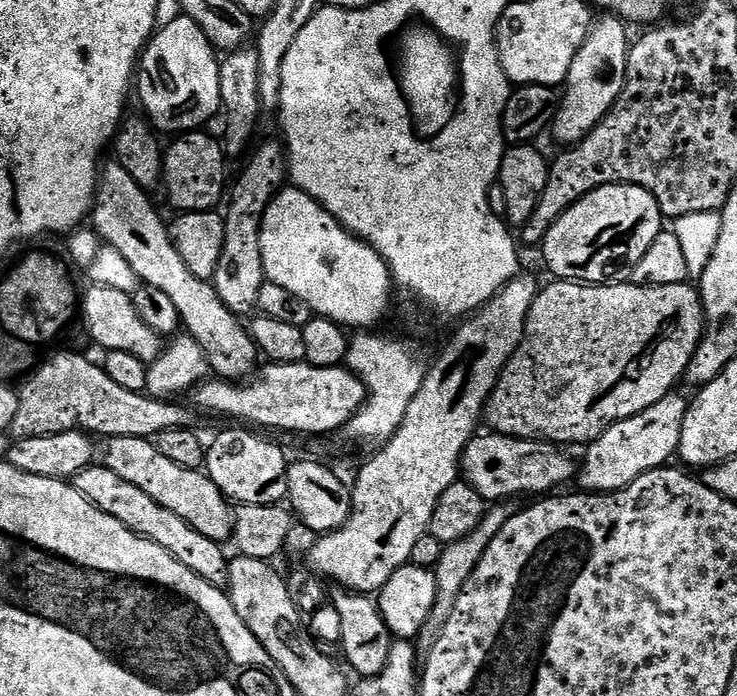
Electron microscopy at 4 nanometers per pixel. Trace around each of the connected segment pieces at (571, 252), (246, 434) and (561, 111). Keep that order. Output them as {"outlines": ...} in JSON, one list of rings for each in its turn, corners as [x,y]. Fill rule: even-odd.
{"outlines":[[[[607,184],[574,202],[550,226],[542,245],[544,260],[560,282],[616,282],[642,262],[642,254],[650,250],[665,224],[654,194],[633,184]]],[[[240,426],[228,427],[232,428],[218,433],[216,441],[209,443],[206,448],[206,471],[214,486],[222,490],[228,501],[237,505],[279,505],[288,494],[289,457],[284,457],[283,450],[274,441],[264,437],[267,435]]],[[[604,14],[593,23],[588,30],[588,40],[578,50],[574,62],[570,66],[570,74],[564,79],[562,85],[562,95],[558,100],[556,118],[550,125],[551,135],[556,135],[556,140],[560,146],[571,146],[580,144],[606,118],[606,114],[618,102],[618,98],[624,89],[626,74],[628,73],[628,49],[630,39],[628,40],[629,25],[621,20],[615,14]]]]}

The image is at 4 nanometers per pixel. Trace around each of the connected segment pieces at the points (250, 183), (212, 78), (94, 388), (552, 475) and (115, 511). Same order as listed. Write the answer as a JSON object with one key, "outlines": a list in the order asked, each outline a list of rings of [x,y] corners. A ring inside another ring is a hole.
{"outlines":[[[[279,139],[276,140],[264,140],[251,149],[244,173],[237,178],[233,188],[231,185],[230,195],[226,200],[228,212],[223,213],[222,258],[218,258],[218,270],[214,270],[210,283],[221,302],[237,314],[252,314],[257,311],[258,290],[262,290],[266,282],[260,249],[260,221],[264,218],[268,203],[285,187],[288,176],[286,148]]],[[[181,15],[170,26],[157,27],[138,64],[138,88],[147,119],[161,133],[183,134],[205,127],[204,123],[220,112],[218,70],[220,60],[212,43],[198,30],[198,22]]],[[[60,352],[43,364],[44,361],[19,385],[18,415],[11,430],[16,440],[78,431],[96,438],[121,436],[146,440],[162,434],[162,430],[195,425],[197,413],[191,407],[183,408],[180,402],[155,400],[144,392],[126,390],[113,382],[97,361],[95,364],[76,352]]],[[[487,435],[473,436],[460,459],[463,479],[486,502],[508,502],[504,500],[512,500],[515,496],[540,498],[555,493],[552,492],[555,488],[577,475],[577,461],[572,461],[563,447],[542,440]]],[[[89,466],[74,477],[74,486],[85,496],[90,503],[98,510],[110,514],[110,518],[118,518],[122,526],[126,526],[131,532],[137,532],[139,536],[144,536],[150,542],[162,546],[182,566],[194,570],[198,578],[217,586],[223,585],[228,579],[229,557],[224,557],[221,541],[206,538],[206,534],[198,534],[194,526],[182,522],[178,514],[166,510],[166,506],[158,506],[150,494],[142,494],[138,486],[130,486],[130,482],[118,478],[114,470],[106,470],[102,466]]]]}

